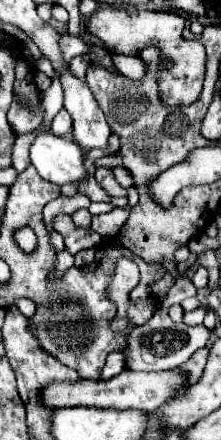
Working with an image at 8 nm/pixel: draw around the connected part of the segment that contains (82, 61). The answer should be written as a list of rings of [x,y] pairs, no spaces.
[[[73,58],[73,60],[71,60],[71,72],[73,72],[75,78],[79,76],[81,80],[85,80],[87,68],[89,68],[89,60],[87,60],[87,58]]]

